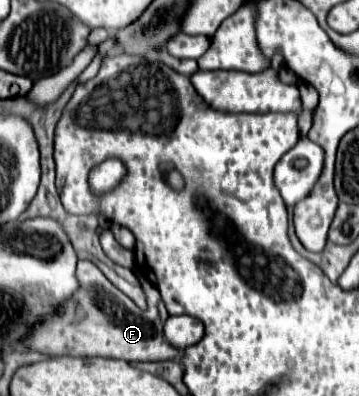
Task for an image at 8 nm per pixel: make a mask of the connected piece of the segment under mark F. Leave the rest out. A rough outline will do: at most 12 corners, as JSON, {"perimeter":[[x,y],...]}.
{"perimeter":[[91,261],[61,319],[27,347],[51,357],[167,361],[161,295],[143,311]]}

